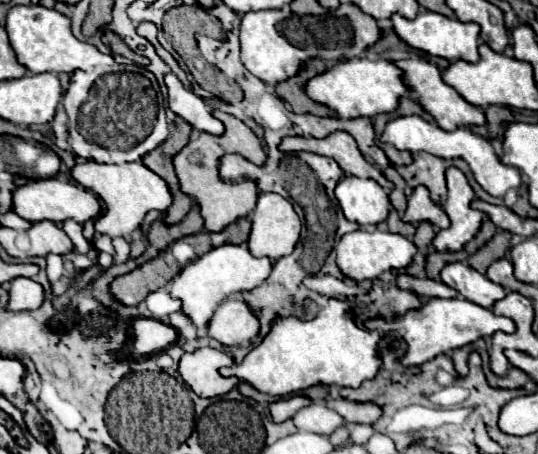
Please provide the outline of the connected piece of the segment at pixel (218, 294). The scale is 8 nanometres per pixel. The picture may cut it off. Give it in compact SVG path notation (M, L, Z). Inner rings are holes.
M220 245L202 257L196 257L174 279L170 295L182 301L182 313L196 325L206 327L214 315L214 309L232 293L250 291L264 283L272 271L268 257L252 257L246 245Z

